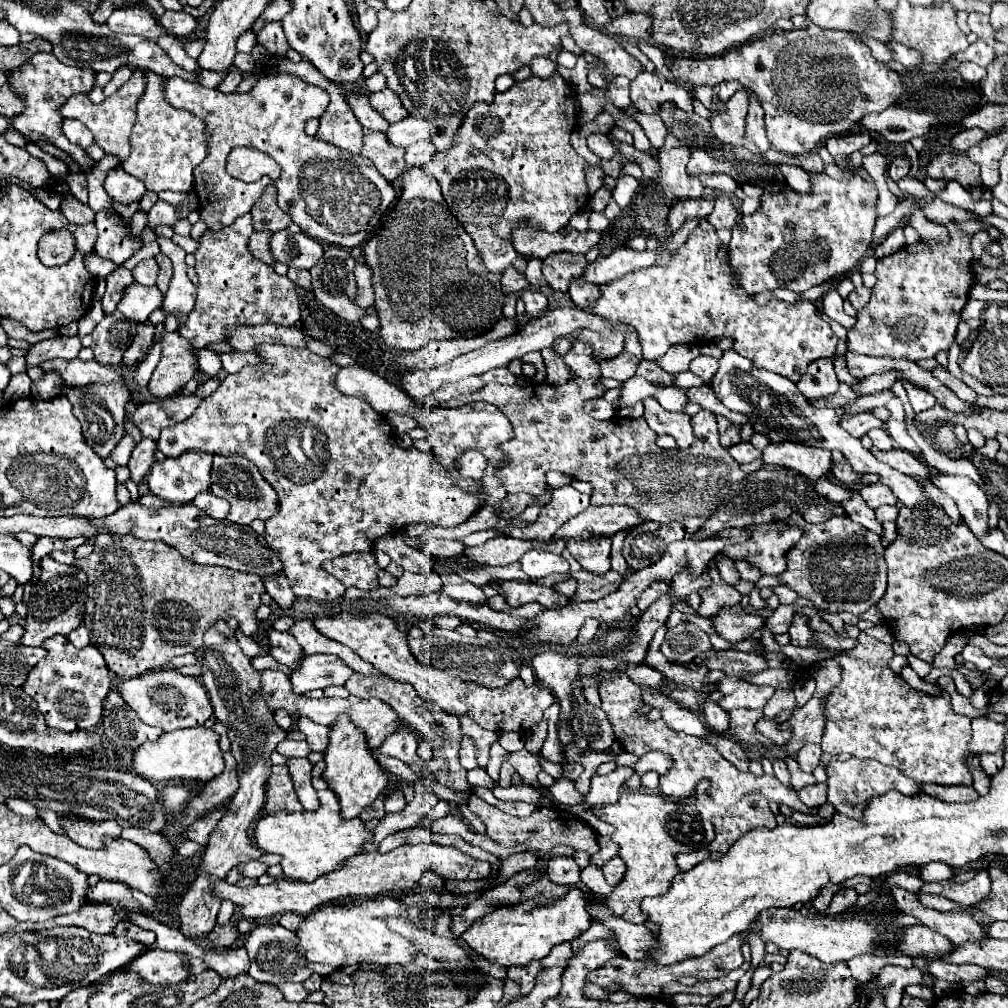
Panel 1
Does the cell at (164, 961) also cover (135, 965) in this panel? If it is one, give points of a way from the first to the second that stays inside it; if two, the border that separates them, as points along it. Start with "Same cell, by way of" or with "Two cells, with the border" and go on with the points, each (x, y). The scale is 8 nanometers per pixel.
Same cell, by way of (150, 962)

